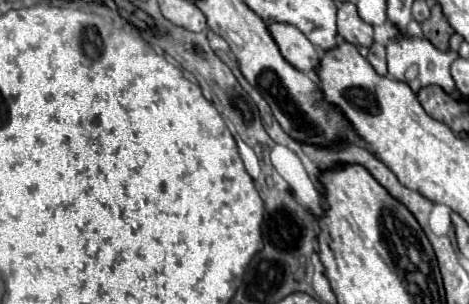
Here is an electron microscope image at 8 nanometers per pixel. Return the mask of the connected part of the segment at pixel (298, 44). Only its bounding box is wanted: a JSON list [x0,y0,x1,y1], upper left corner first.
[267,21,319,71]

